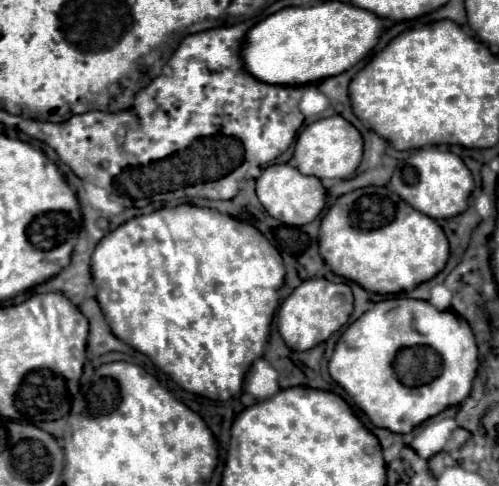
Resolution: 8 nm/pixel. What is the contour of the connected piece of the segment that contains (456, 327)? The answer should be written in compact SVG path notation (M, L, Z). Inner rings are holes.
M388 298L388 300L380 300L372 310L364 312L364 316L360 316L356 322L352 322L352 324L342 332L342 336L340 336L338 342L336 342L334 354L332 354L332 358L330 358L330 366L328 366L332 380L338 382L338 384L352 396L354 404L366 412L366 416L370 418L370 422L372 422L374 426L380 426L380 428L386 428L386 430L398 432L398 434L408 434L408 432L410 432L414 426L418 426L420 422L424 422L424 420L428 420L428 418L440 414L440 412L446 410L448 406L460 404L460 402L470 394L472 380L474 380L474 376L476 376L476 368L478 368L478 348L476 348L474 332L472 332L472 328L468 326L468 322L466 322L462 316L454 314L452 310L436 310L430 302L426 302L426 300L412 300L412 298ZM416 344L426 344L426 346L432 346L434 350L440 350L440 356L442 356L442 358L440 358L432 348L416 346ZM394 356L396 356L396 376L398 376L398 378L394 376L394 370L392 370L392 358L394 358Z

